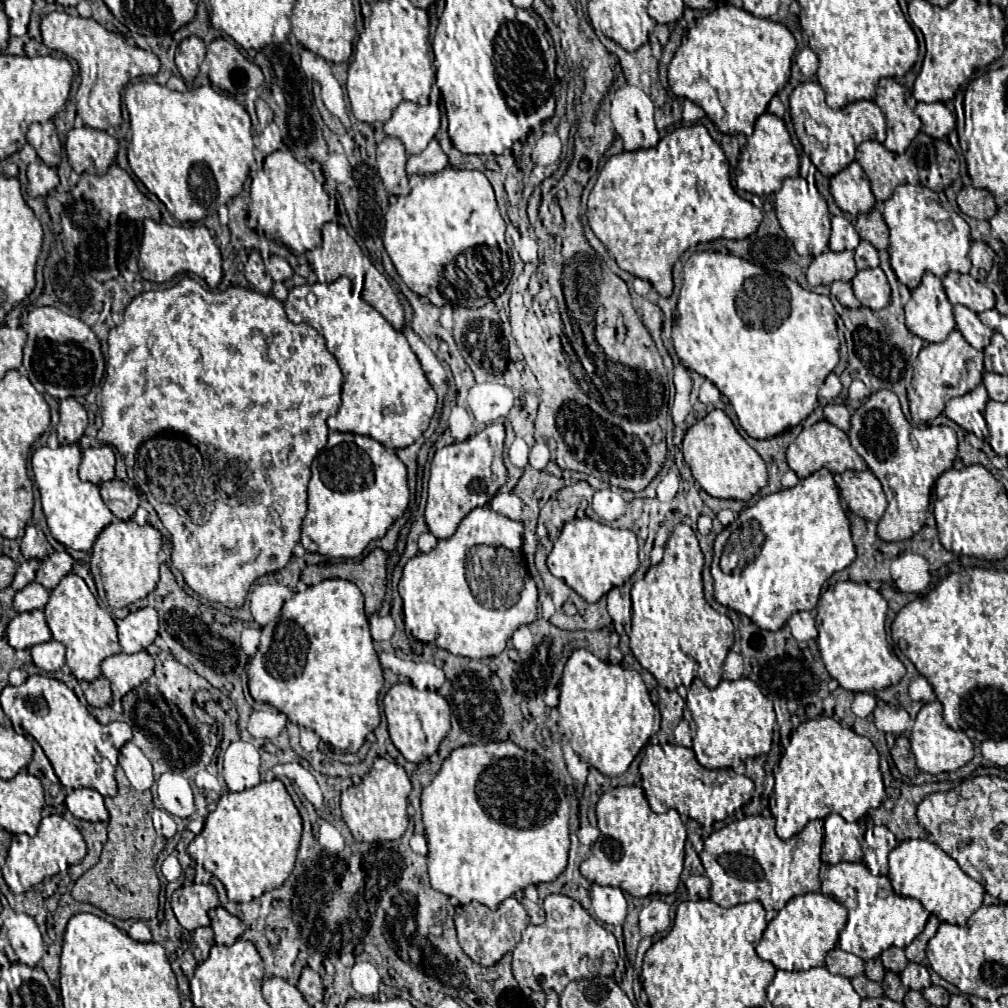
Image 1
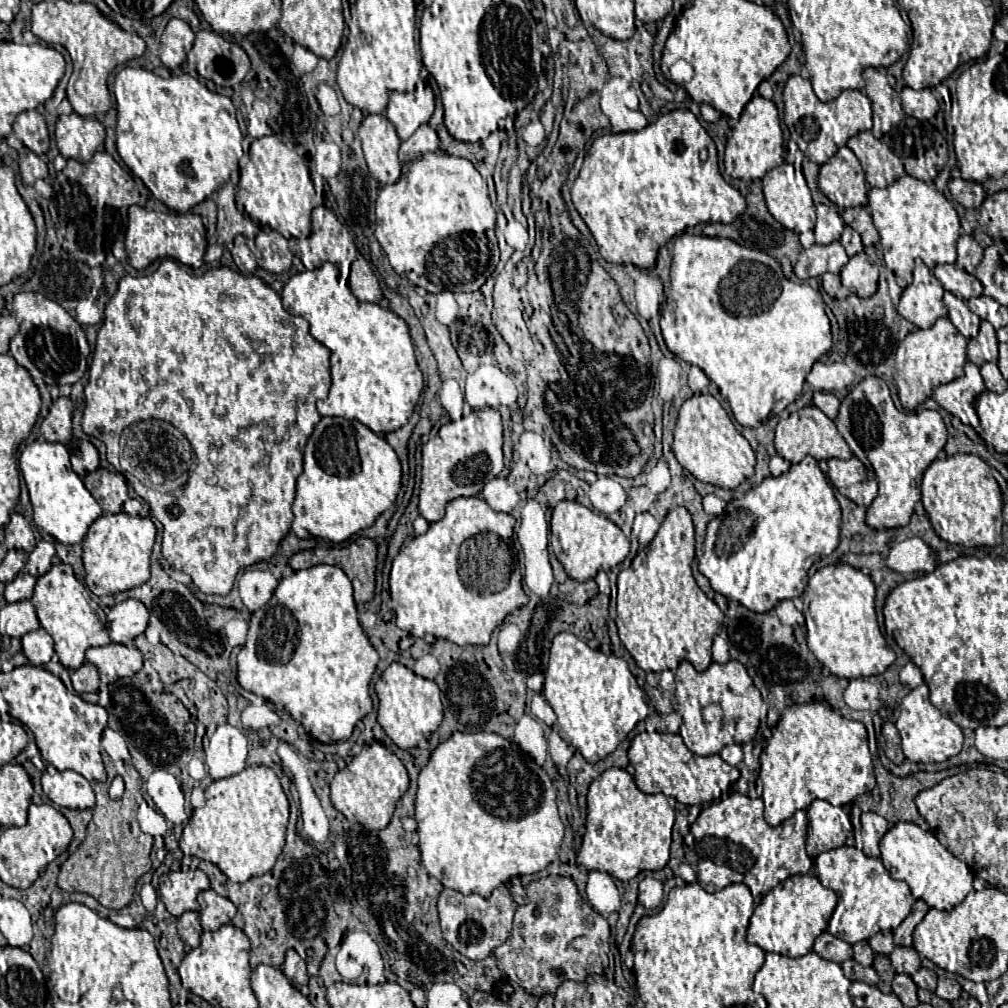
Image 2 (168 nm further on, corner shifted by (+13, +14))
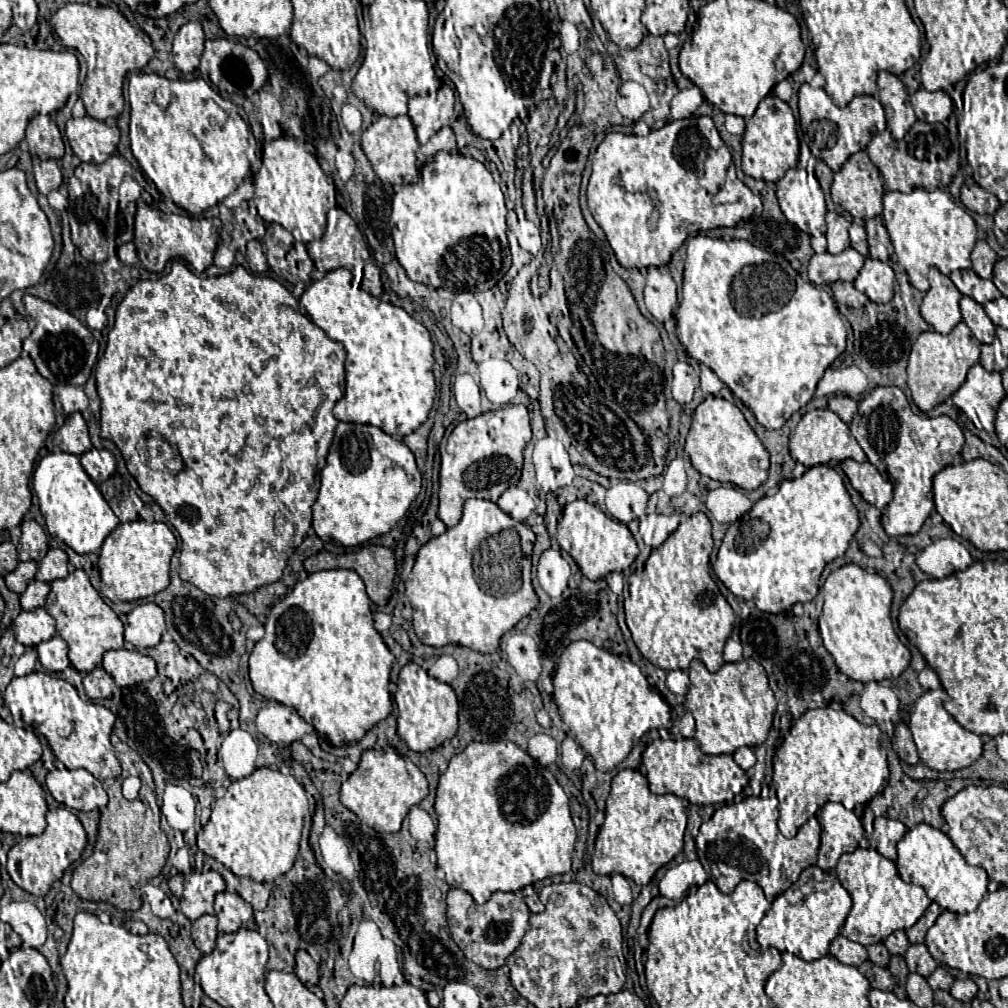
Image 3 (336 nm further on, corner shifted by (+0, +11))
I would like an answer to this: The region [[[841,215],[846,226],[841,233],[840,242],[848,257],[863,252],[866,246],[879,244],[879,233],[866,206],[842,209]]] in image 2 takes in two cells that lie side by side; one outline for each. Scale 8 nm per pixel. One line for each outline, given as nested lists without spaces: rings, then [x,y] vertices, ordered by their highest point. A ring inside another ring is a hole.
[[[856,206],[841,210],[844,224],[851,226],[861,237],[864,247],[877,245],[880,241],[879,233],[875,229],[870,210],[866,206]]]
[[[844,226],[840,242],[843,245],[843,248],[845,248],[848,257],[855,256],[855,254],[864,251],[864,245],[862,244],[860,235],[857,231],[853,230],[851,226]]]

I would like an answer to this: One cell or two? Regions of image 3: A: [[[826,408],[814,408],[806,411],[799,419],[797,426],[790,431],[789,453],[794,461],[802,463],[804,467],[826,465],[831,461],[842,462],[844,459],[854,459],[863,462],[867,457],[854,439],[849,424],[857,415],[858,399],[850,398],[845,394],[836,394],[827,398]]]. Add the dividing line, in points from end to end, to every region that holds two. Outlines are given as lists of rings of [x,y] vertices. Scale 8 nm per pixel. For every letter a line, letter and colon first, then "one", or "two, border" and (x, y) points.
A: two, border (826, 408), (833, 410), (848, 424)

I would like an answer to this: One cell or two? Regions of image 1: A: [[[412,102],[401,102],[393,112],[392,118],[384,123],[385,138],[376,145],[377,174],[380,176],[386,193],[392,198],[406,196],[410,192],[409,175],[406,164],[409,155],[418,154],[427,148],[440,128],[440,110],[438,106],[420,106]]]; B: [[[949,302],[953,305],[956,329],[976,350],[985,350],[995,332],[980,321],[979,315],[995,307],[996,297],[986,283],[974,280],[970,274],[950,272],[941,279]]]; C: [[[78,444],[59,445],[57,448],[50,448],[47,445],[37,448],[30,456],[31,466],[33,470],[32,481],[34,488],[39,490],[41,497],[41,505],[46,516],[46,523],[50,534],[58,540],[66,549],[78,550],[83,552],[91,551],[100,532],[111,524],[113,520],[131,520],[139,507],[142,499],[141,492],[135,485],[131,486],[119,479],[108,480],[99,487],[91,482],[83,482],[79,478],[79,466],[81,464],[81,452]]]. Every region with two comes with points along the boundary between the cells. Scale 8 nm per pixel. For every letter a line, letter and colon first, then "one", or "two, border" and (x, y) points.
A: two, border (386, 135), (397, 137), (408, 155)
B: two, border (953, 305), (961, 303), (979, 314)
C: two, border (99, 487), (98, 491), (101, 500), (115, 518)

